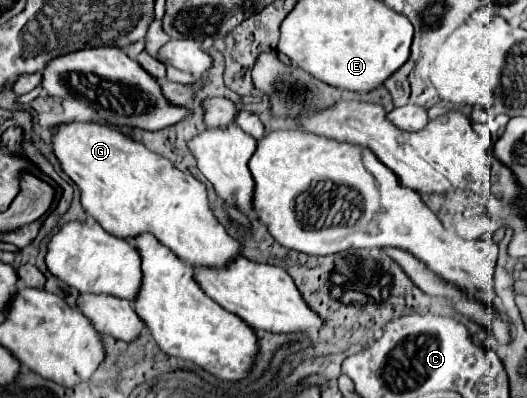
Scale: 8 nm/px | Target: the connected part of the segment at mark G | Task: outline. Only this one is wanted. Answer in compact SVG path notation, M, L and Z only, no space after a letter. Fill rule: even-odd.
M68 122L58 124L52 130L50 146L58 158L66 176L80 188L82 206L106 232L118 238L132 238L140 232L154 234L164 246L168 246L178 258L188 264L200 266L224 266L232 256L240 254L240 244L230 238L224 226L210 212L210 202L206 196L206 186L190 174L180 172L170 160L150 152L142 142L136 142L122 132L96 122Z

